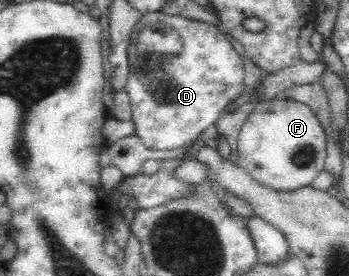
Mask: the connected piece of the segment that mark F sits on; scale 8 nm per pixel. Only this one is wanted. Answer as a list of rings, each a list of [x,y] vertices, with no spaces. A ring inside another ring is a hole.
[[[272,99],[258,103],[243,123],[237,137],[240,167],[258,183],[278,191],[310,186],[325,171],[326,133],[306,103]]]

